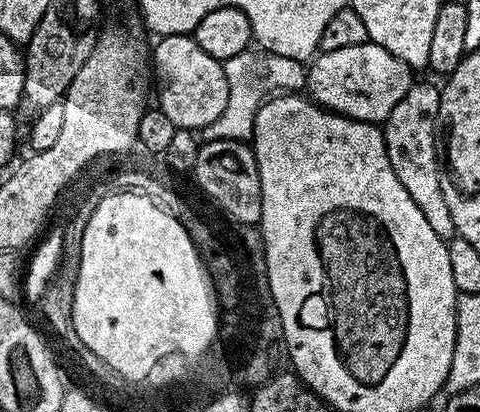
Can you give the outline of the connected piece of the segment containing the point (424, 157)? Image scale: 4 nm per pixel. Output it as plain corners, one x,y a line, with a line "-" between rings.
411,83
408,94
396,102
392,114
384,121
384,135
388,162
392,162
392,170
396,178
400,178
404,190
420,206
424,218
428,218
428,226
436,230
436,234
447,242
454,239
456,233
452,222
452,213
448,211
448,202
444,202
444,190
440,190
440,170
438,169
439,141
436,139
436,125
440,98
439,85

